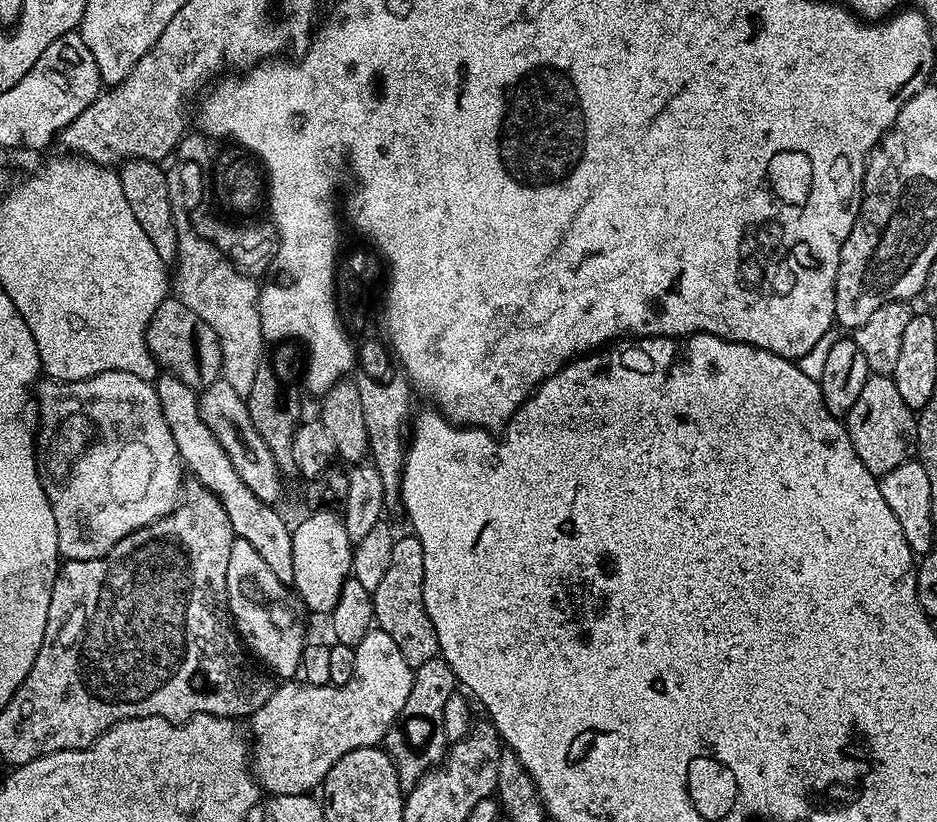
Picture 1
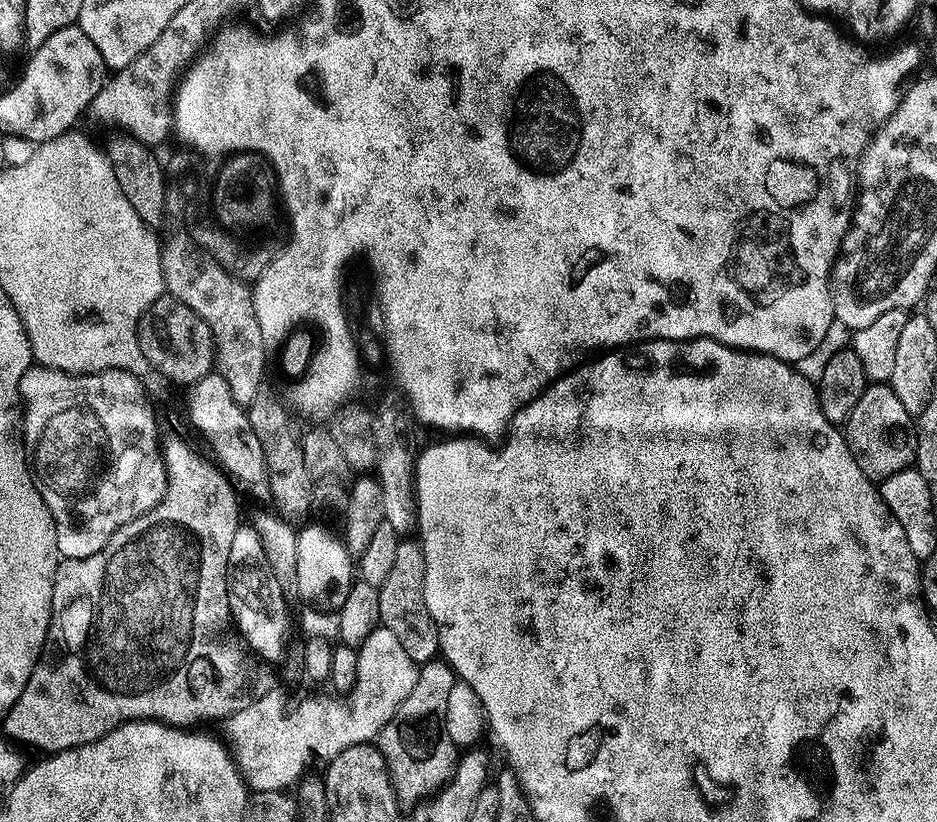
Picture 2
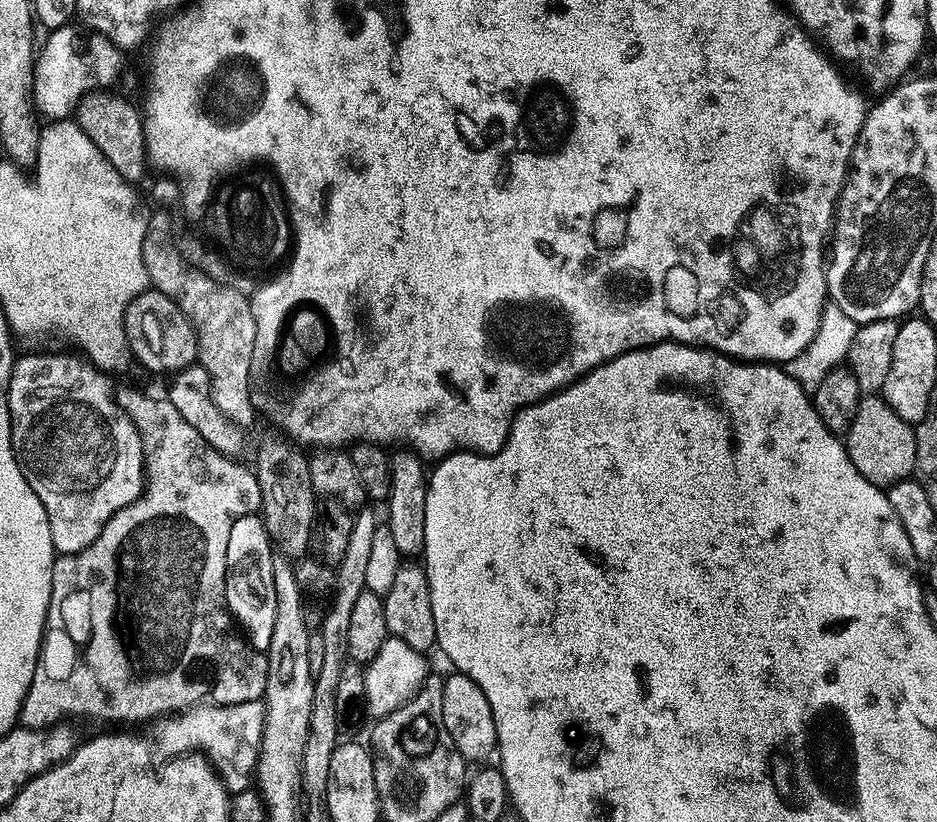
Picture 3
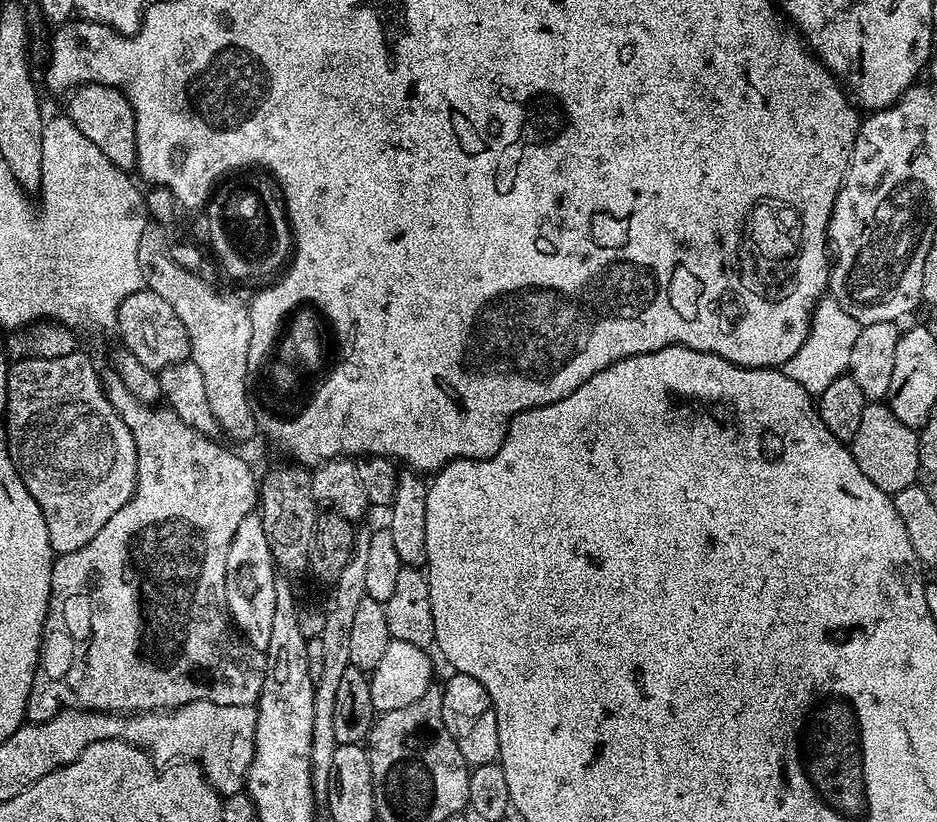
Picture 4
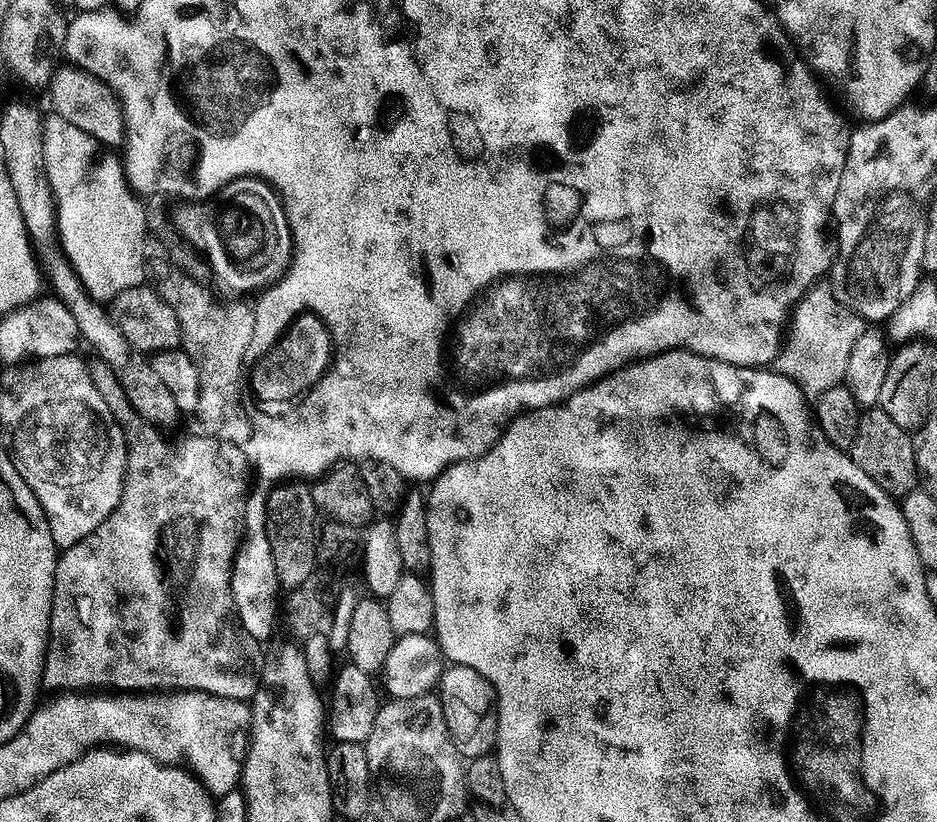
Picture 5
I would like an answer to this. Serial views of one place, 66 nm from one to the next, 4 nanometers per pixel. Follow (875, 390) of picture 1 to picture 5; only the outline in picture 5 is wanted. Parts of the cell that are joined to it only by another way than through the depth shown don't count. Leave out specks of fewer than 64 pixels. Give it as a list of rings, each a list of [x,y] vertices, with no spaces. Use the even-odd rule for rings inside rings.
[[[878,406],[869,408],[858,422],[858,438],[854,438],[854,446],[850,449],[854,463],[878,486],[885,494],[893,498],[903,498],[917,491],[918,473],[916,470],[916,446],[909,429],[898,426],[890,414],[886,414]]]

